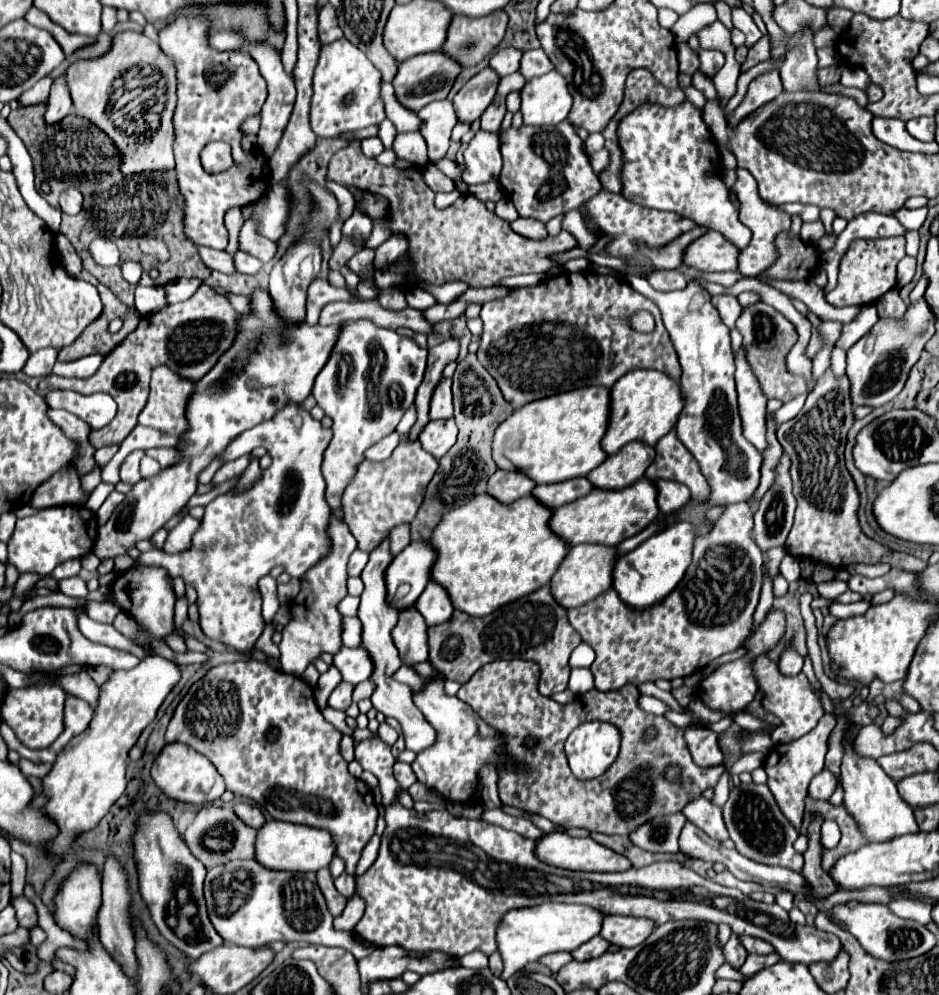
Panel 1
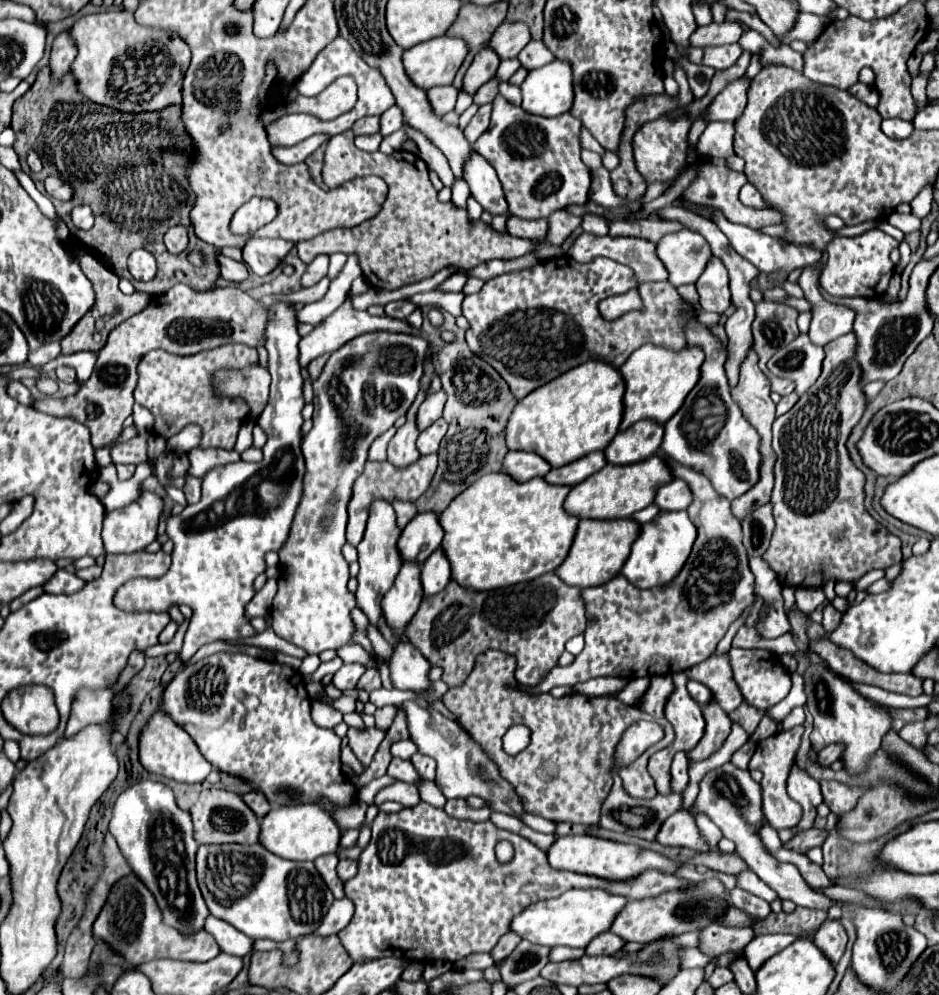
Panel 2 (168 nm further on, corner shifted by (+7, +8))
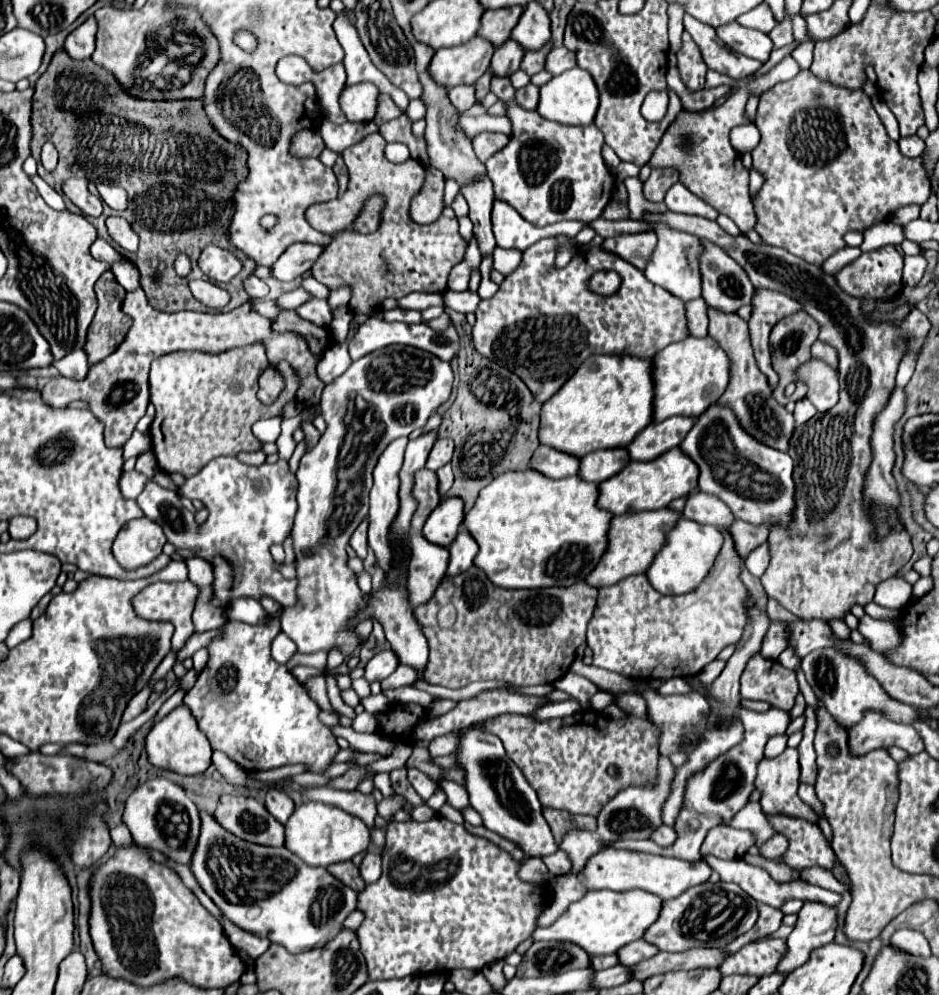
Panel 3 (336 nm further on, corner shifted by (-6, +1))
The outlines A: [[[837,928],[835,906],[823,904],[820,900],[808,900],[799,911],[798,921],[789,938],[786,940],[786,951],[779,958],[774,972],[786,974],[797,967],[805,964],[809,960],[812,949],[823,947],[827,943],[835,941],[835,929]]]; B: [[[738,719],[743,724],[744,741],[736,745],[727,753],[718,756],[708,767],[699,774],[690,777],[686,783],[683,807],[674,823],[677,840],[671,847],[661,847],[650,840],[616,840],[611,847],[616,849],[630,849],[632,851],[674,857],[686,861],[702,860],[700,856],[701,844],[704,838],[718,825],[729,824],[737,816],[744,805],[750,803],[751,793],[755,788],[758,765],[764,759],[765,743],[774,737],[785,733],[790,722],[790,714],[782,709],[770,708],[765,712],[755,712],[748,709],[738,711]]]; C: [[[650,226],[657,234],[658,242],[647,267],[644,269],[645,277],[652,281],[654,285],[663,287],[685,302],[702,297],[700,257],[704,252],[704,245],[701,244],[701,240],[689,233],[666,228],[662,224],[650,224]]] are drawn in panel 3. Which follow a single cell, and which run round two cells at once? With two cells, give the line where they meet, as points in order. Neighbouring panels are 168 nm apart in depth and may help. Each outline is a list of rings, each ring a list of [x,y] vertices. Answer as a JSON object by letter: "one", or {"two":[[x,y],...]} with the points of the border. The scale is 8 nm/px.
{"A":"one","B":"one","C":"one"}

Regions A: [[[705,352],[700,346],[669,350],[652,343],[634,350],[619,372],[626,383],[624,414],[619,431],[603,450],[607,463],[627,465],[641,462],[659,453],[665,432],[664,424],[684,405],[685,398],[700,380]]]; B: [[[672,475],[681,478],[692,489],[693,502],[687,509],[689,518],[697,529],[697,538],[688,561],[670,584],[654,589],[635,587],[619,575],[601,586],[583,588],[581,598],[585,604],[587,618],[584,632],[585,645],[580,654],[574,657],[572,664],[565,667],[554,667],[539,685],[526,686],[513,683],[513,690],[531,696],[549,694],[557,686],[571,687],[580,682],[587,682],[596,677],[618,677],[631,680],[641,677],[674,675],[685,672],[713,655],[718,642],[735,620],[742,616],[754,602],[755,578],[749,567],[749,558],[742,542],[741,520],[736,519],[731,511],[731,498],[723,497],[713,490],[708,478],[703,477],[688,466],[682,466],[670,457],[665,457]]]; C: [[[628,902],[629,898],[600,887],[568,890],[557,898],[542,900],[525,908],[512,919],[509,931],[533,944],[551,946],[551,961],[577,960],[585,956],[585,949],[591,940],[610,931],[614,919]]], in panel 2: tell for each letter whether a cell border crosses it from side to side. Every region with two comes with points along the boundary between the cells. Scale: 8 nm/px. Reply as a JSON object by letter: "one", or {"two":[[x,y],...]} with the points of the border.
{"A":{"two":[[662,425],[653,419],[644,418],[619,431]]},"B":"one","C":{"two":[[551,947],[566,946],[584,949]]}}

